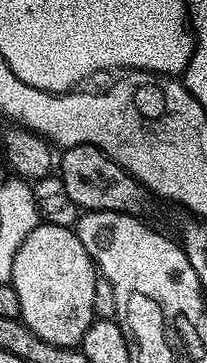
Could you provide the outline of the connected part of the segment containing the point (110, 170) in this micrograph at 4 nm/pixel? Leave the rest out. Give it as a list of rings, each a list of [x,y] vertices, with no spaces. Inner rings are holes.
[[[71,145],[59,157],[61,185],[64,196],[74,201],[81,211],[115,211],[116,213],[140,214],[145,205],[147,190],[119,163],[115,163],[103,151],[93,145]]]

